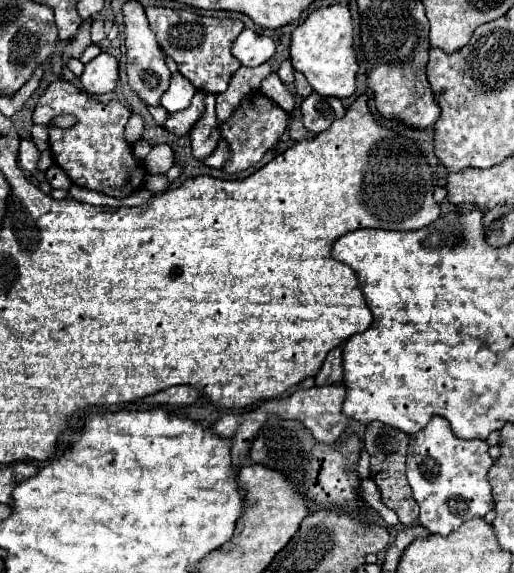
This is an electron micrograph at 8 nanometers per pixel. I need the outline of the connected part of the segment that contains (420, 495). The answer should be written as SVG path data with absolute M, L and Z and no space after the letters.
M437 415L411 437L407 449L407 479L421 507L419 523L431 533L447 535L459 529L461 523L473 517L485 517L493 509L491 487L487 483L487 471L493 459L487 449L489 445L481 439L465 441L455 437L449 423Z

